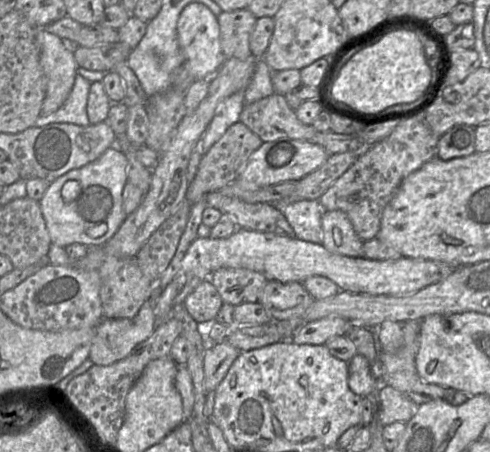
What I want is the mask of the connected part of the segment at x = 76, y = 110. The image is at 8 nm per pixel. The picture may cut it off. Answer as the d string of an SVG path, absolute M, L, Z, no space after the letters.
M77 72L73 88L64 104L53 113L40 115L34 126L42 127L51 123L89 126L87 103L90 88L91 82Z

